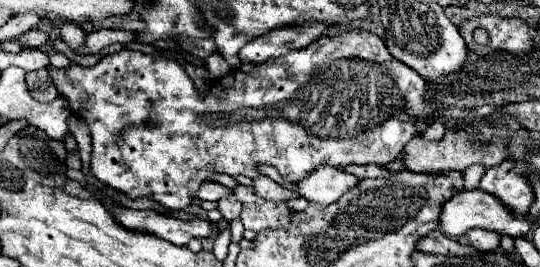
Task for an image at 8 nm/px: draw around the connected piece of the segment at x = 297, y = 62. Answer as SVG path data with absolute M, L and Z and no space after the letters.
M350 30L350 32L334 36L334 38L320 38L320 40L312 42L310 46L306 46L302 50L292 50L286 56L280 56L276 60L268 60L264 64L258 64L248 74L234 70L228 76L224 76L220 82L216 82L208 90L206 98L198 96L198 92L196 92L190 76L186 74L182 62L178 62L174 58L168 58L168 56L160 56L160 54L142 54L142 52L134 52L134 50L120 50L116 54L104 56L92 68L82 68L78 64L72 64L70 68L64 68L64 70L58 70L54 66L48 66L48 70L50 70L50 76L52 76L60 96L64 96L68 100L72 112L82 116L90 126L90 132L92 132L92 162L90 162L90 168L92 168L92 174L100 182L104 182L110 188L126 194L132 200L136 200L140 196L146 196L146 198L152 198L152 200L156 200L158 204L162 204L164 208L170 208L170 210L184 210L188 204L192 204L190 194L192 192L196 194L200 184L210 180L212 174L224 172L228 176L246 176L246 178L254 180L258 176L256 164L262 164L262 162L272 164L284 176L284 180L290 182L290 184L296 184L298 180L310 176L310 172L314 172L314 168L324 166L324 164L328 164L328 166L348 166L348 164L380 164L380 166L384 166L384 164L390 164L402 152L404 144L412 136L418 134L418 128L414 126L414 120L434 112L424 102L424 94L426 94L424 78L418 76L418 72L406 68L406 64L402 64L400 60L396 60L378 36L374 36L370 32L356 32L356 30Z

